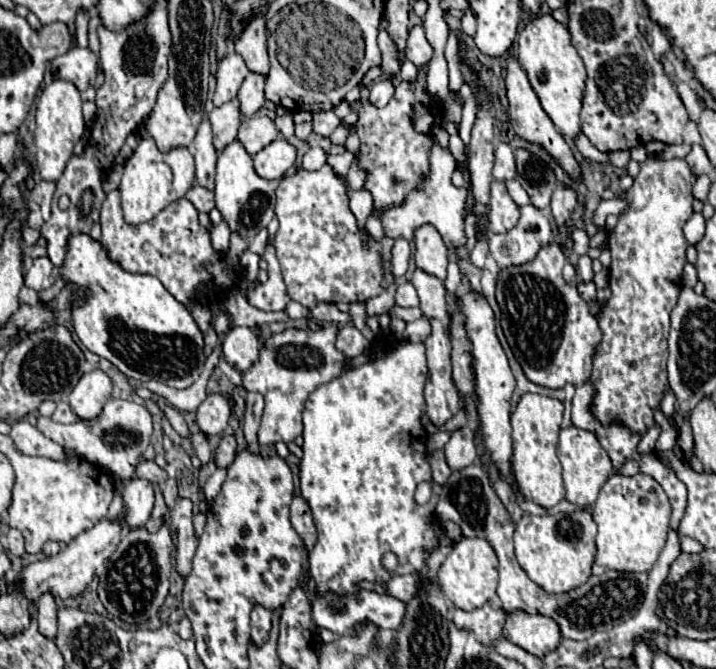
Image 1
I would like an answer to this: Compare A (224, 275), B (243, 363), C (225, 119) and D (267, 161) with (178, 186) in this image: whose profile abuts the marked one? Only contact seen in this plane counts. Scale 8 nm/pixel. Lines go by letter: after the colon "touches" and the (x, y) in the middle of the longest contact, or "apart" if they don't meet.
A: touches (148, 220)
B: apart
C: apart
D: apart

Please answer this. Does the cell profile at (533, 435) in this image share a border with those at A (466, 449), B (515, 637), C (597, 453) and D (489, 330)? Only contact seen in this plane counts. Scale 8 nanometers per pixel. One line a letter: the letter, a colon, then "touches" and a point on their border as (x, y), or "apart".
A: apart
B: apart
C: touches (561, 464)
D: touches (511, 442)

